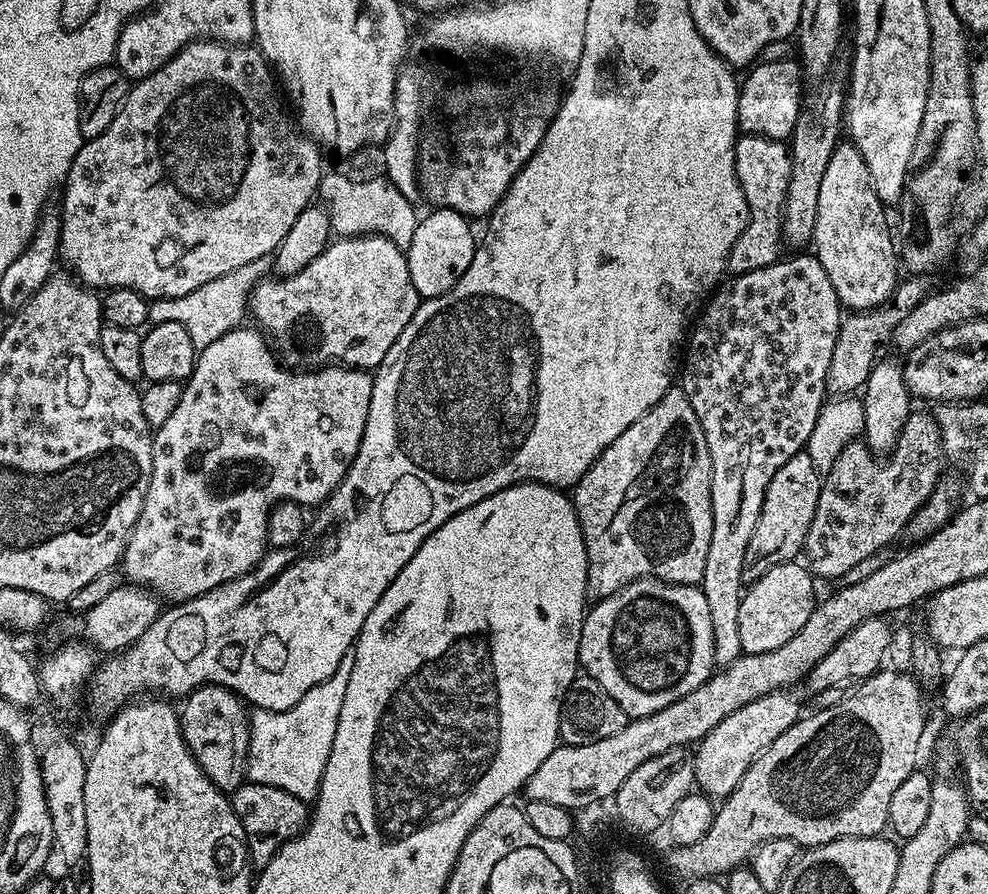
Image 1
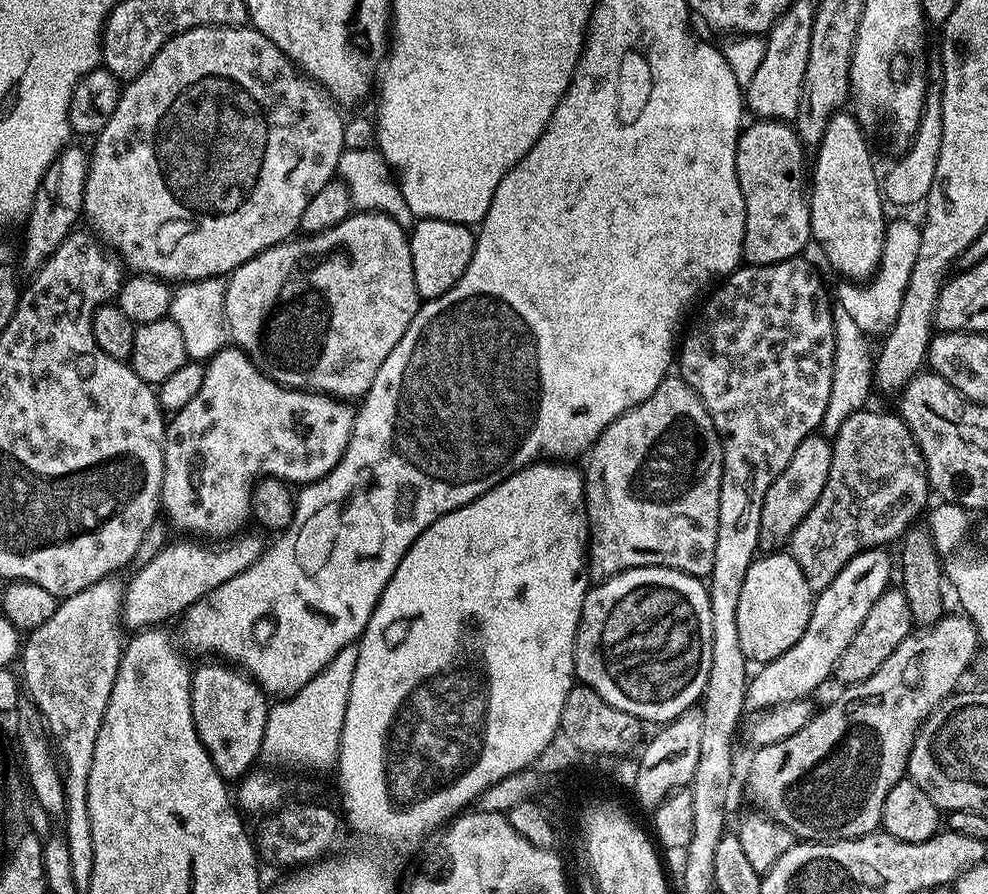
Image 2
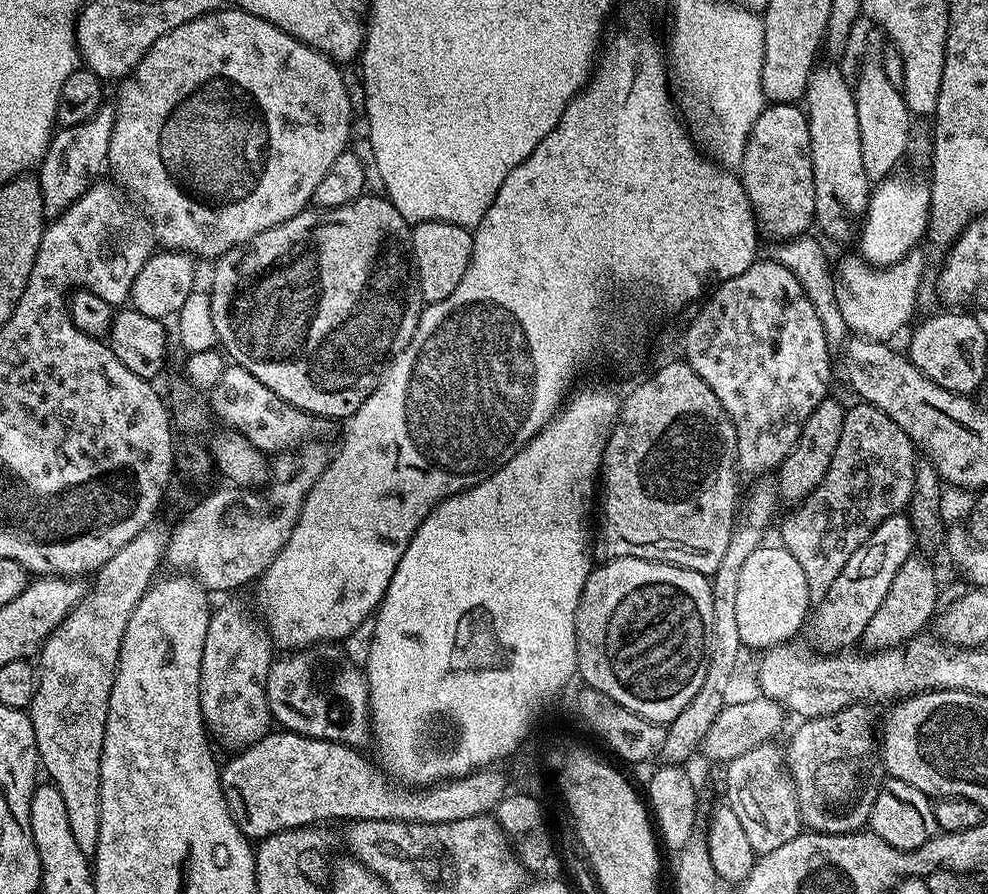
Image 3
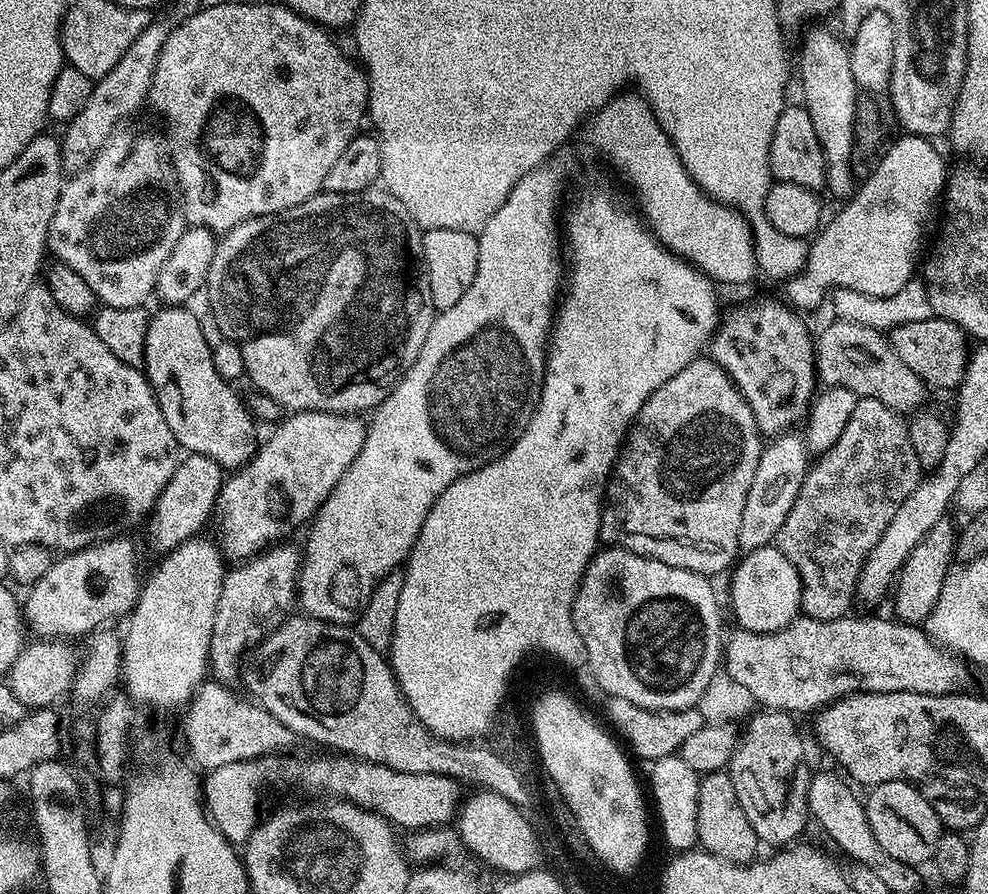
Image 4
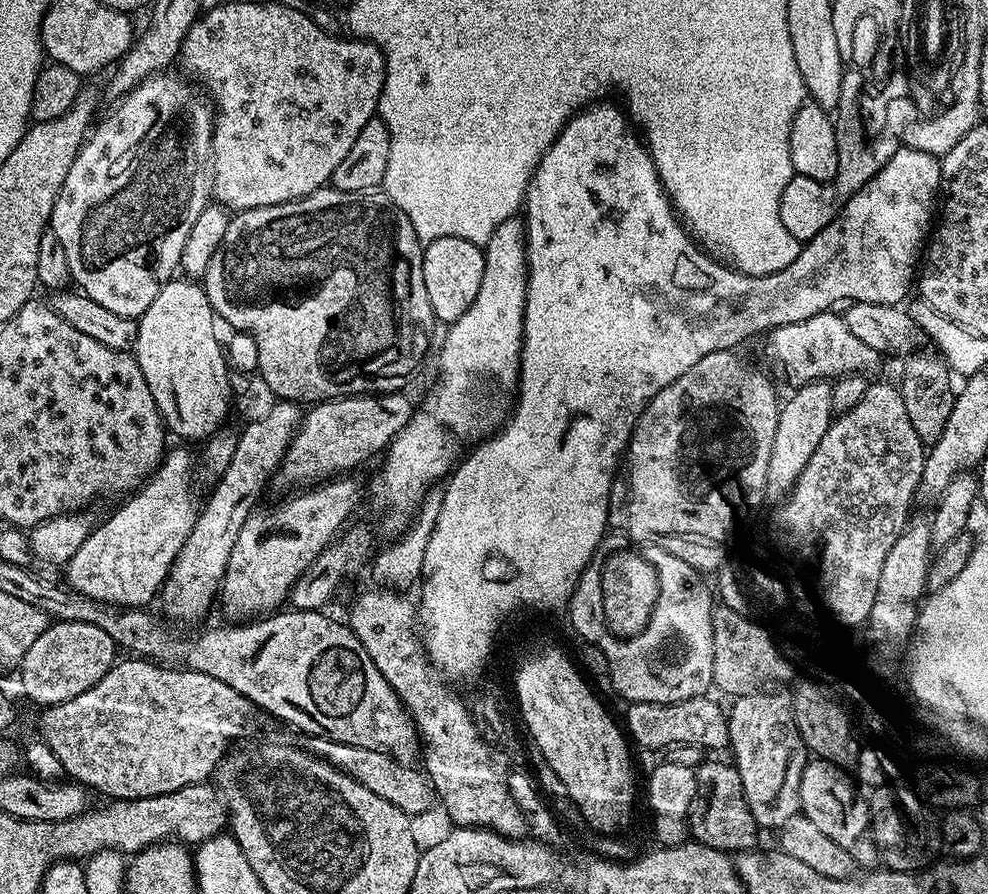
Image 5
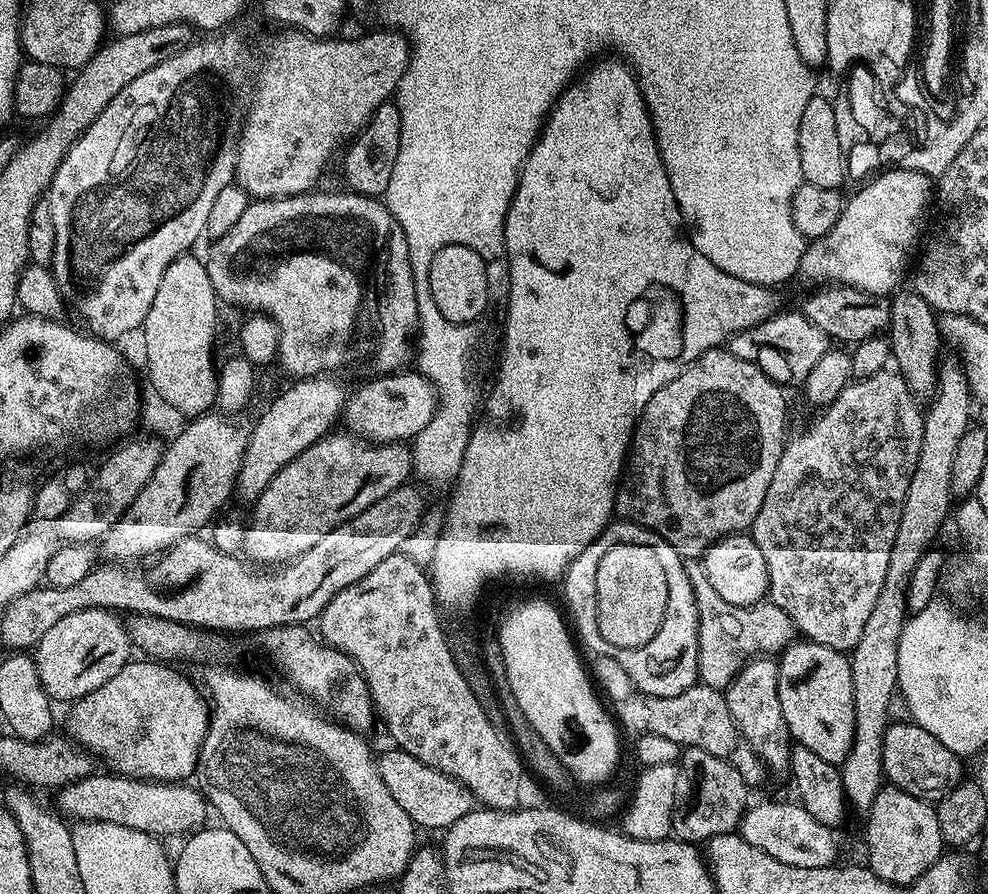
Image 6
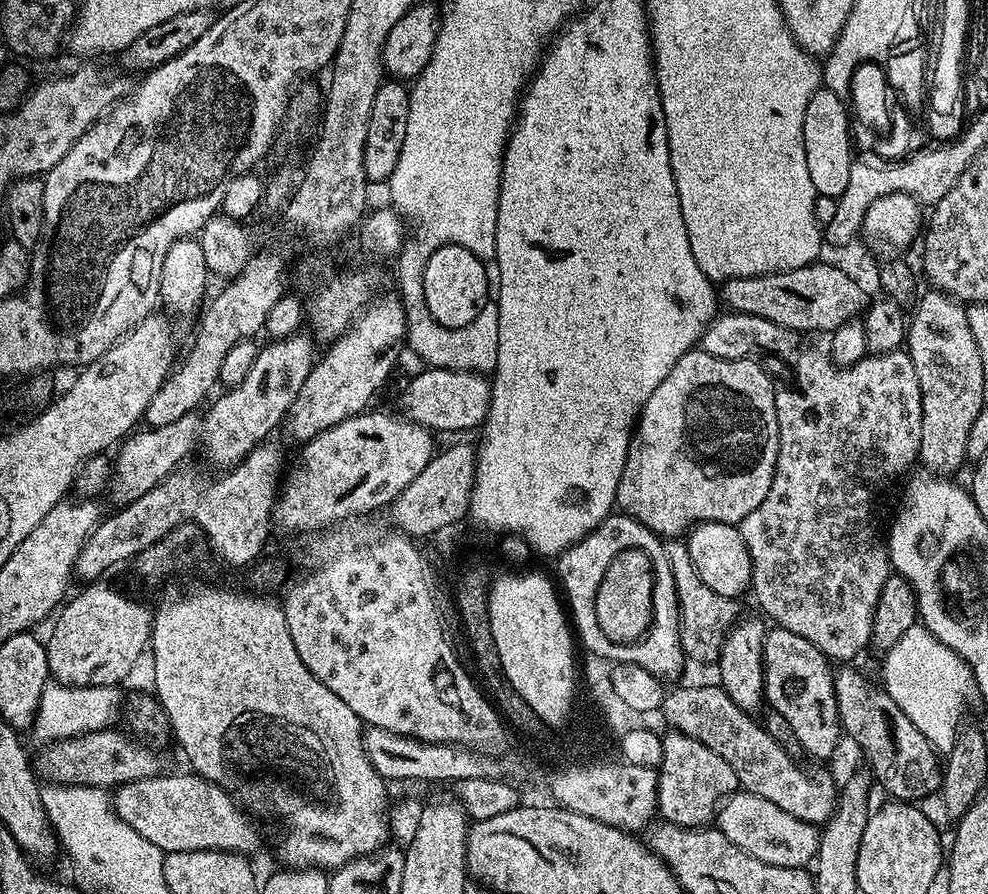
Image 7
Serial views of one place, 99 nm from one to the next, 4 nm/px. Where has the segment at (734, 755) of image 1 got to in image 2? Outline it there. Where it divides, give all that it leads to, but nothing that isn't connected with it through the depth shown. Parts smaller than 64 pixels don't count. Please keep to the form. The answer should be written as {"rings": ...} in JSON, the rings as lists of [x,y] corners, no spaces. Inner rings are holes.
{"rings":[[[883,547],[867,548],[859,552],[842,570],[838,570],[838,578],[830,582],[812,602],[810,622],[806,622],[806,630],[786,654],[774,658],[759,669],[760,672],[751,677],[746,689],[746,704],[749,709],[761,710],[773,704],[790,702],[804,697],[811,697],[815,688],[820,688],[836,671],[838,658],[842,658],[842,650],[850,646],[854,634],[858,634],[858,626],[866,622],[866,614],[870,614],[870,606],[878,602],[883,592],[890,587],[888,579],[894,576],[894,560],[887,556]]]}

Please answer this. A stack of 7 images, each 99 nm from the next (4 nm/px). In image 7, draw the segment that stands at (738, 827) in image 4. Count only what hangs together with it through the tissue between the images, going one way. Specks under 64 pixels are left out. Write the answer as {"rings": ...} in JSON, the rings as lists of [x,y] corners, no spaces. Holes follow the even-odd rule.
{"rings":[[[671,730],[665,731],[662,737],[662,758],[659,765],[662,771],[658,775],[658,798],[656,799],[659,819],[669,824],[677,824],[683,829],[711,825],[717,819],[721,804],[740,788],[734,770],[730,770],[729,764],[723,758],[718,758],[718,754],[710,750],[710,746],[702,746],[698,738],[690,738],[686,734]]]}

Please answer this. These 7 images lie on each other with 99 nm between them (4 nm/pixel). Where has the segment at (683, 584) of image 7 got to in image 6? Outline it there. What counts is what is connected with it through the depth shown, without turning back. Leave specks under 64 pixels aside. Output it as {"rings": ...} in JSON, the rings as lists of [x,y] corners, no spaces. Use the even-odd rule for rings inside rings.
{"rings":[[[692,558],[684,570],[692,583],[698,608],[698,680],[711,688],[725,689],[750,658],[779,654],[797,639],[794,622],[778,606],[761,602],[754,606],[730,606],[718,594],[704,573],[703,563]]]}

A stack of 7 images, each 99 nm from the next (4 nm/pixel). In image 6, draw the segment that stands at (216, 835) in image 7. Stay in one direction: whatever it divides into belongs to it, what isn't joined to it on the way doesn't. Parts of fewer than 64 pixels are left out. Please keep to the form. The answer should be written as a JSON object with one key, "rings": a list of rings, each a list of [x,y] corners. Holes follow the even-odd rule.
{"rings":[[[93,774],[59,789],[55,793],[55,811],[72,822],[114,822],[114,826],[148,832],[157,838],[183,837],[205,827],[207,820],[204,819],[208,812],[210,816],[210,805],[199,787],[191,788],[188,782],[165,784],[159,780],[132,780],[128,776],[107,775]]]}

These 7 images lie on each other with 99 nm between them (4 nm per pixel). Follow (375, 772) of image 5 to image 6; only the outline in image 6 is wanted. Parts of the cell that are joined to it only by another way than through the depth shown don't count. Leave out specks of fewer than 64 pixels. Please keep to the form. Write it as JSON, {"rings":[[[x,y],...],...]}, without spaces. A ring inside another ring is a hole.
{"rings":[[[392,746],[389,749],[389,752],[384,752],[381,756],[379,753],[376,769],[382,782],[386,782],[386,790],[394,794],[394,802],[398,802],[398,806],[406,810],[406,814],[417,829],[447,830],[454,822],[458,822],[458,818],[473,811],[472,793],[462,787],[453,776],[447,776],[442,774],[442,770],[434,770],[426,766],[426,762],[418,762],[418,758],[414,758],[401,748]]]}

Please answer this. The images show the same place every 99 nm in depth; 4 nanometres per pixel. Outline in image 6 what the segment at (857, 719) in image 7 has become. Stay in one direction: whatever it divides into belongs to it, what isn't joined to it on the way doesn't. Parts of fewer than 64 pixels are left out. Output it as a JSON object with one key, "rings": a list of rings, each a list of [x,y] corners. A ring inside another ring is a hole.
{"rings":[[[905,722],[905,724],[889,723],[884,734],[884,780],[895,787],[906,790],[906,794],[914,794],[914,798],[922,798],[929,802],[938,802],[950,790],[960,785],[965,779],[965,761],[950,750],[950,746],[942,746],[934,734],[922,730],[922,726]]]}

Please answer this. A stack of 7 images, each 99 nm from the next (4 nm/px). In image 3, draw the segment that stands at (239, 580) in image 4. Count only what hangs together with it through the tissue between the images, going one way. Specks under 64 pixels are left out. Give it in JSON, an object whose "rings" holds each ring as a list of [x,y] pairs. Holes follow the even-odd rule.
{"rings":[[[217,607],[206,630],[206,646],[202,646],[200,709],[215,743],[232,748],[228,750],[243,750],[258,742],[274,720],[268,702],[270,636],[265,625],[256,620],[240,608]]]}

